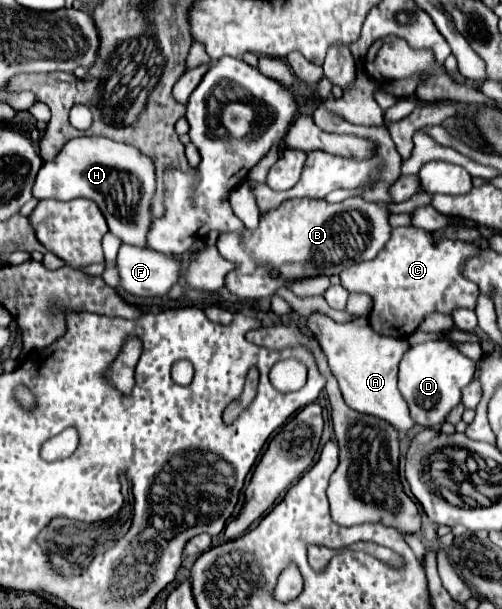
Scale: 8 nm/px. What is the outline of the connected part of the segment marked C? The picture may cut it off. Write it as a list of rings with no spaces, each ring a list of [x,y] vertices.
[[[396,227],[392,229],[392,237],[388,241],[388,245],[376,255],[376,259],[372,261],[362,261],[356,263],[348,269],[344,269],[344,273],[340,273],[342,285],[348,287],[350,291],[358,291],[358,293],[368,293],[374,299],[374,309],[370,313],[370,325],[376,333],[382,335],[392,335],[392,337],[408,337],[410,333],[414,333],[414,329],[418,327],[418,323],[428,315],[428,313],[450,313],[458,307],[466,307],[466,309],[474,309],[476,307],[476,297],[478,297],[478,285],[468,281],[464,277],[464,265],[470,257],[478,255],[478,245],[474,243],[466,243],[466,241],[452,241],[452,239],[440,239],[434,241],[430,231],[418,229],[418,227]]]

